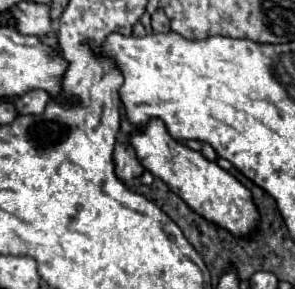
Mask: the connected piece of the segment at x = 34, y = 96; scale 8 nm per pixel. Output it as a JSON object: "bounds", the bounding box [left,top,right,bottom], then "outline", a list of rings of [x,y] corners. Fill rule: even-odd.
{"bounds":[17,90,49,114],"outline":[[[31,90],[25,96],[17,100],[17,110],[19,114],[41,114],[43,104],[49,102],[49,94],[43,90]],[[41,106],[41,108],[39,108]]]}

